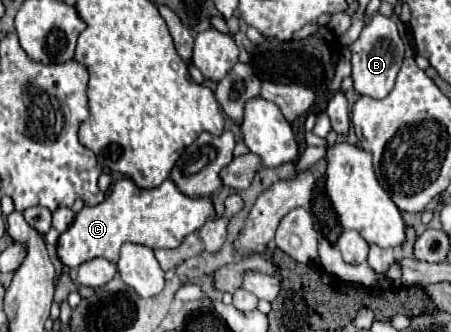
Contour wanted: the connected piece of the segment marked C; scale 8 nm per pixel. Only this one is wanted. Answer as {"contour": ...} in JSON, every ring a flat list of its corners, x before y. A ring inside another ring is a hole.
{"contour":[[125,177,113,185,103,203,83,207,83,211,77,213,71,227,61,233,57,255,67,267,79,267,95,257,105,257,111,263,117,263,123,243,139,243,151,249,175,249,189,233,197,233,209,219,215,219,211,197,187,197,171,179,165,179,153,189,139,189,129,177]]}

